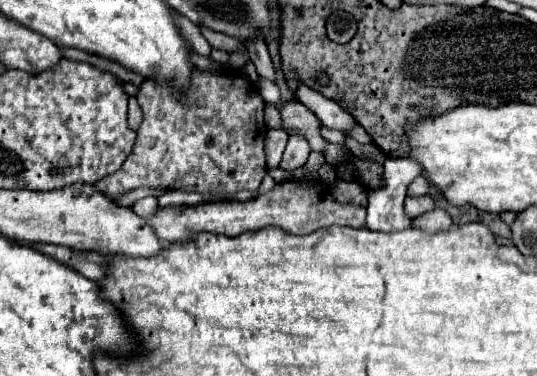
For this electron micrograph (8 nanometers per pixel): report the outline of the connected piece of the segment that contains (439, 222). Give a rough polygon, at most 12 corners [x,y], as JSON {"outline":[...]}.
{"outline":[[436,208],[412,220],[414,228],[440,232],[452,226],[450,216]]}

